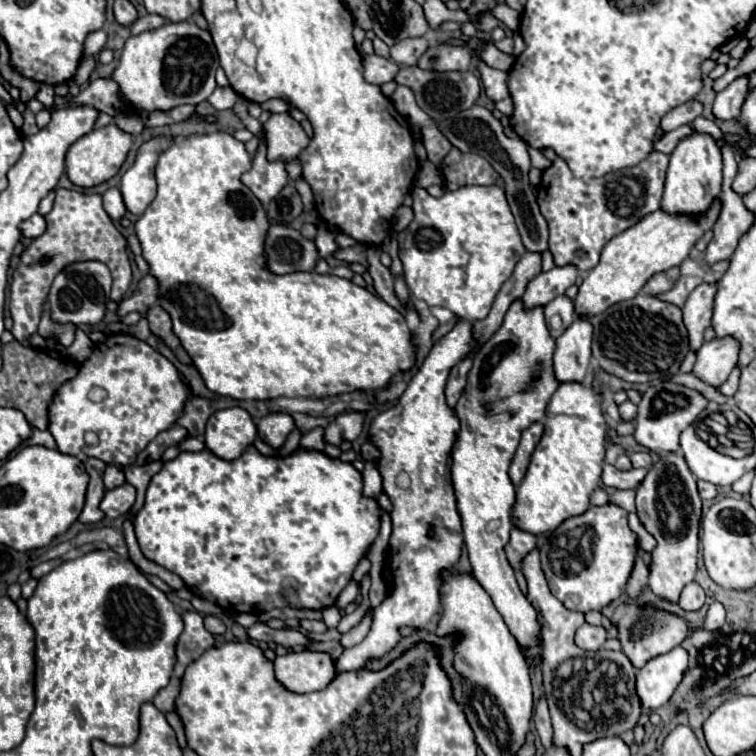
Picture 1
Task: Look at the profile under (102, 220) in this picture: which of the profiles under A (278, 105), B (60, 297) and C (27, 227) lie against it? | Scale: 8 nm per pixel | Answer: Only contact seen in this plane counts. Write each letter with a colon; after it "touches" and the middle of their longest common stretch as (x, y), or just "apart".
A: apart
B: touches (75, 263)
C: touches (43, 231)

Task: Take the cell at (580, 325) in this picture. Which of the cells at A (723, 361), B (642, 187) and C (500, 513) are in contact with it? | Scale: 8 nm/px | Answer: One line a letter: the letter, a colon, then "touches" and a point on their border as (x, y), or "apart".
A: apart
B: apart
C: touches (553, 362)

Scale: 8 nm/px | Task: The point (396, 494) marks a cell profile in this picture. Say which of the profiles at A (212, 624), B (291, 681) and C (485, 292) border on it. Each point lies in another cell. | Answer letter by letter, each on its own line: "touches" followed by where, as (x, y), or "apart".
A: apart
B: touches (334, 667)
C: touches (465, 320)

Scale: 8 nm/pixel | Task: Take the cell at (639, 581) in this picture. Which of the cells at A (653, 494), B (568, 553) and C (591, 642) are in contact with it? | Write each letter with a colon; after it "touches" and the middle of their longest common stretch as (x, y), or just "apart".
A: touches (647, 575)
B: touches (631, 568)
C: apart

